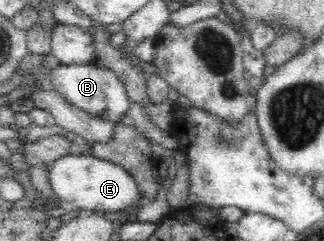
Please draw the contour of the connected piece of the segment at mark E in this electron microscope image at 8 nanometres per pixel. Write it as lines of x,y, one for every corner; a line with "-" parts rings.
69,154
55,159
47,167
50,185
53,193
63,201
80,208
85,213
88,211
123,211
135,209
143,195
137,188
135,178
123,166
111,163
95,156
82,154

